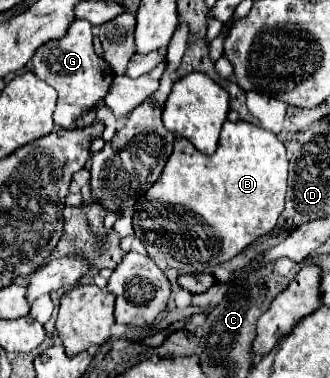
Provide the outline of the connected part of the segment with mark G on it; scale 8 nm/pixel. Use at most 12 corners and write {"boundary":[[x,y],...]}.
{"boundary":[[92,26],[36,50],[32,72],[58,92],[54,124],[74,128],[114,80]]}

